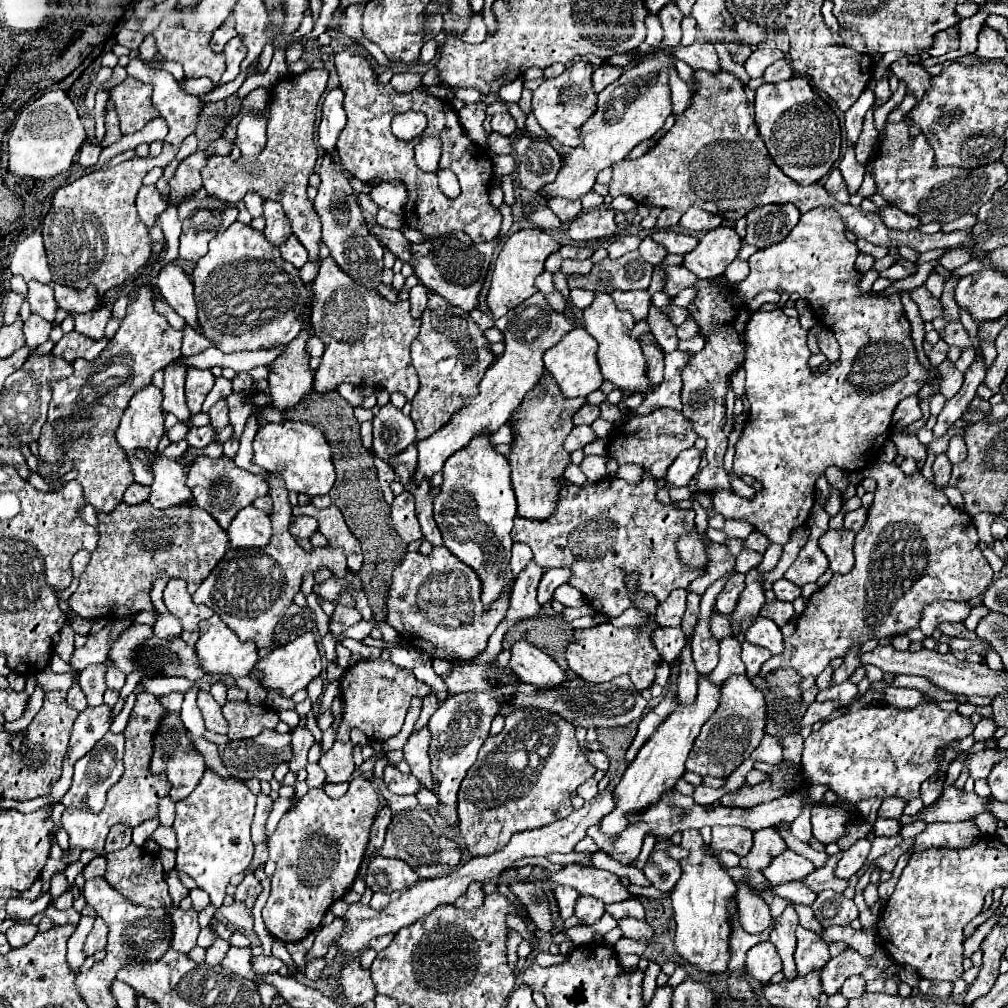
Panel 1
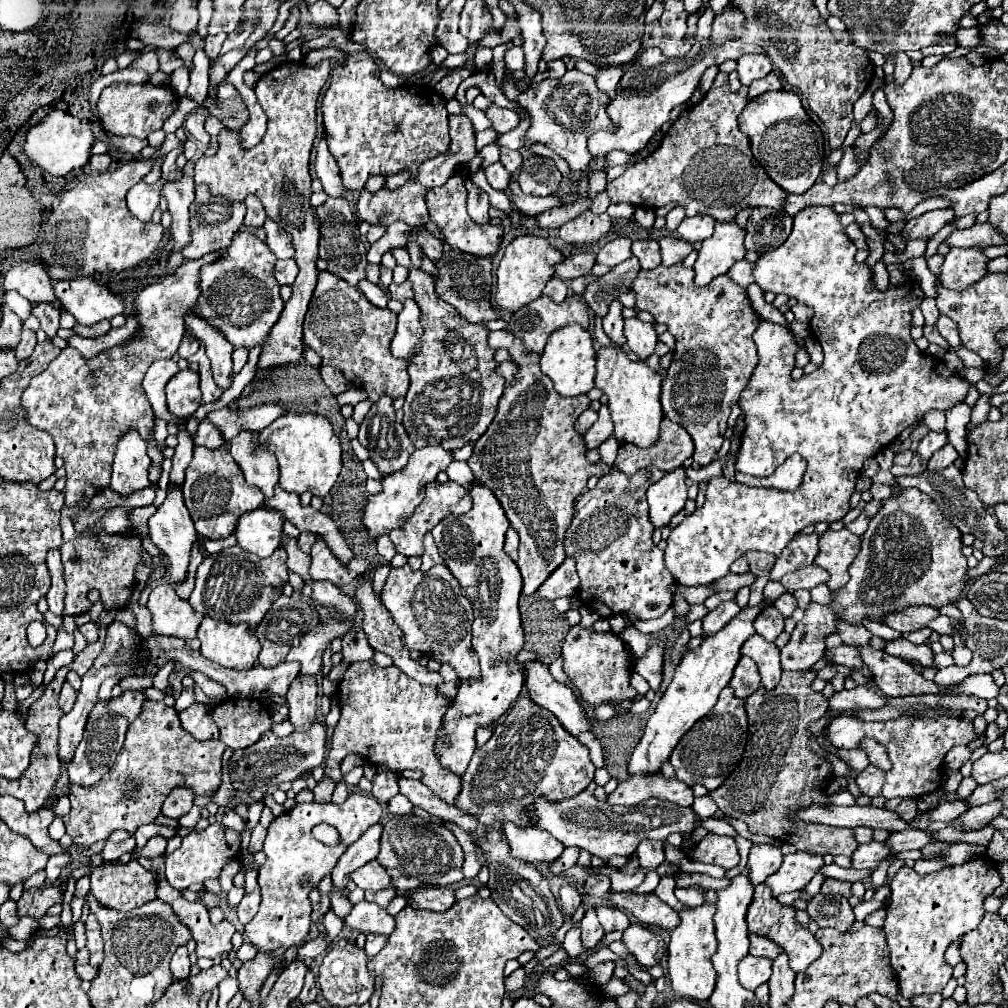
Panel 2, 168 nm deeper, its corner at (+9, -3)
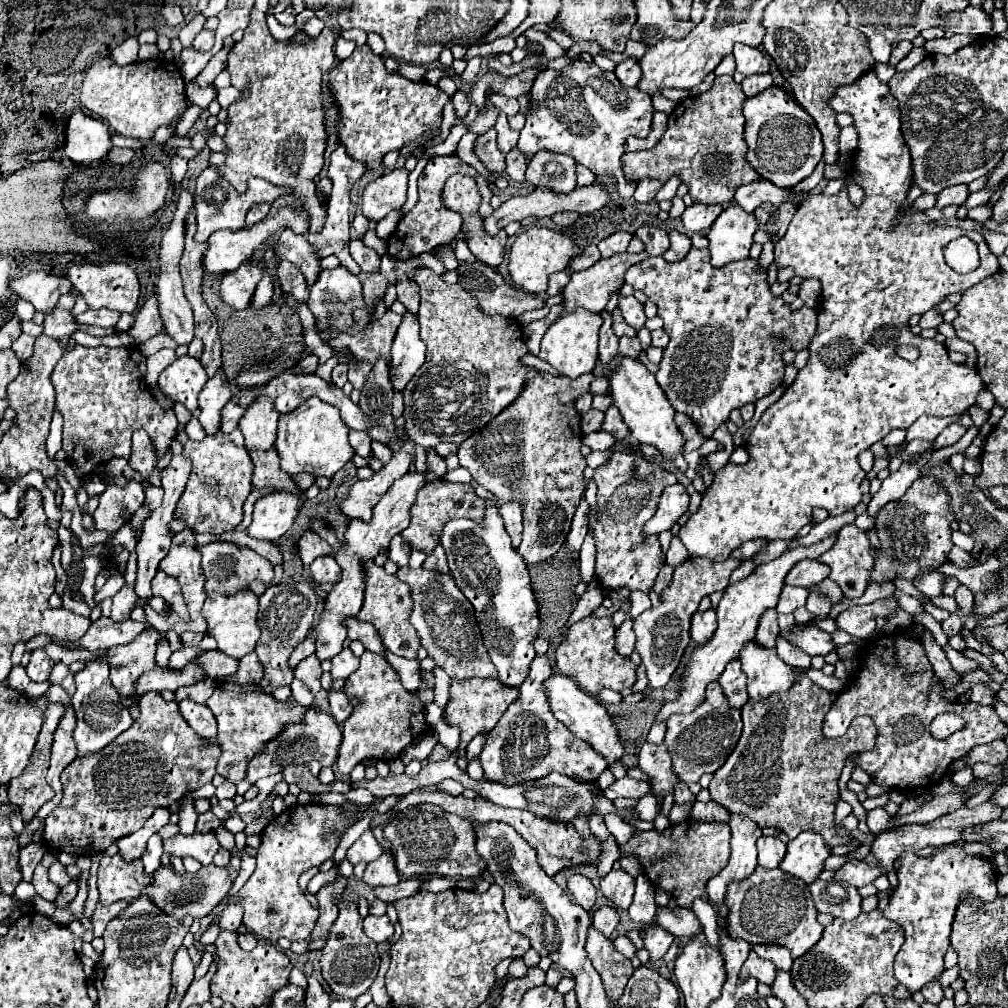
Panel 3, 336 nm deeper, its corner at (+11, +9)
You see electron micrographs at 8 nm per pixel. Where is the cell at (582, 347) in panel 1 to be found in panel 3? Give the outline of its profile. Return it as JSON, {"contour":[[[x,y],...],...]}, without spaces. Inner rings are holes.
{"contour":[[[578,308],[562,318],[558,318],[544,334],[542,346],[540,346],[540,360],[546,360],[550,366],[554,366],[560,374],[576,380],[578,376],[592,372],[594,364],[598,360],[598,330],[600,330],[602,318],[600,314],[584,312],[584,308]]]}

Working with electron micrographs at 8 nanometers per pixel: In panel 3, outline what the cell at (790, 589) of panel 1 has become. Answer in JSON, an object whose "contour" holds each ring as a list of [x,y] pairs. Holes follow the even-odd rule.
{"contour":[[[786,584],[782,588],[782,594],[780,594],[776,610],[780,614],[792,614],[798,606],[806,604],[806,598],[808,598],[808,590],[806,588],[796,588],[796,586],[788,586]]]}

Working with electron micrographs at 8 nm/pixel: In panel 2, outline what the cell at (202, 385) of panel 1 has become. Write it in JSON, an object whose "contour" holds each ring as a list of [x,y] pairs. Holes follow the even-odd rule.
{"contour":[[[190,368],[170,378],[170,382],[166,384],[166,396],[168,396],[168,410],[172,414],[190,418],[198,410],[202,398],[198,382],[200,382],[198,372]]]}

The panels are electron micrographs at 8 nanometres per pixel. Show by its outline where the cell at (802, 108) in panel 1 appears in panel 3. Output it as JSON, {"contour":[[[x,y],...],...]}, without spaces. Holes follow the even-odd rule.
{"contour":[[[780,86],[766,88],[760,96],[746,98],[744,102],[746,116],[746,132],[744,140],[748,144],[746,160],[754,166],[754,170],[780,188],[792,188],[800,180],[812,174],[816,164],[822,158],[822,140],[816,128],[816,122],[796,100]]]}

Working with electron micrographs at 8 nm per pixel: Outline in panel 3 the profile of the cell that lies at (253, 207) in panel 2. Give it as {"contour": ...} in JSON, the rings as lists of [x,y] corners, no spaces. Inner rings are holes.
{"contour":[[[254,204],[254,206],[248,210],[246,224],[248,224],[248,226],[252,226],[252,224],[256,224],[256,222],[264,220],[264,218],[266,218],[266,214],[268,214],[268,210],[270,210],[270,206],[268,206],[268,204]]]}

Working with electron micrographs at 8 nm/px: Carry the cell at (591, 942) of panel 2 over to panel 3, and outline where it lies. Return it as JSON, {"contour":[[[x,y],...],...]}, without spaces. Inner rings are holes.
{"contour":[[[592,926],[588,930],[586,952],[588,952],[588,958],[592,960],[594,968],[598,970],[598,974],[604,982],[608,998],[618,1000],[624,992],[624,986],[626,986],[628,978],[634,972],[630,960],[626,956],[622,956],[620,952],[616,952],[614,946],[612,946],[612,940],[602,936]]]}

